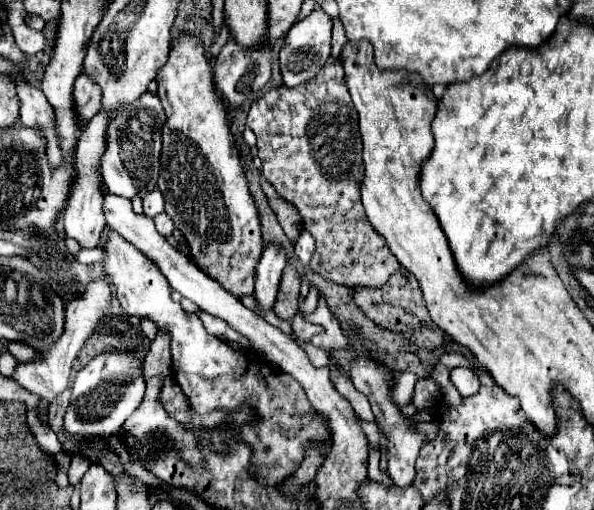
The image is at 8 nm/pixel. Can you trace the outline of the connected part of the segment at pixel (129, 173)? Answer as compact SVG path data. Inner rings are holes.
M150 91L142 93L140 99L126 105L124 111L108 127L108 151L102 159L102 175L106 189L116 195L134 199L136 195L146 195L156 189L160 173L160 153L162 153L162 125L166 123L166 113L158 95Z

